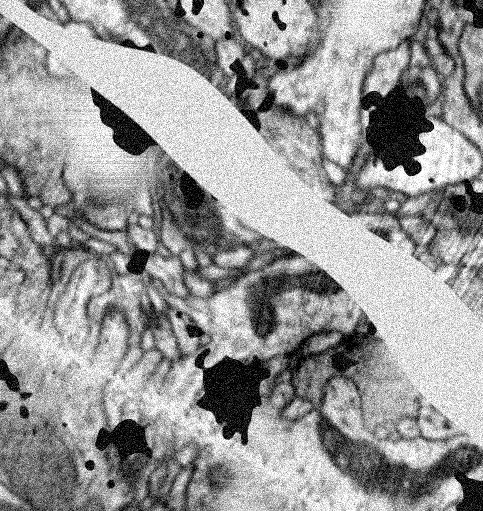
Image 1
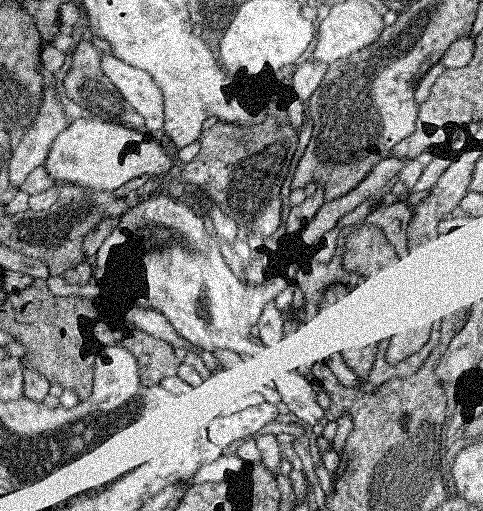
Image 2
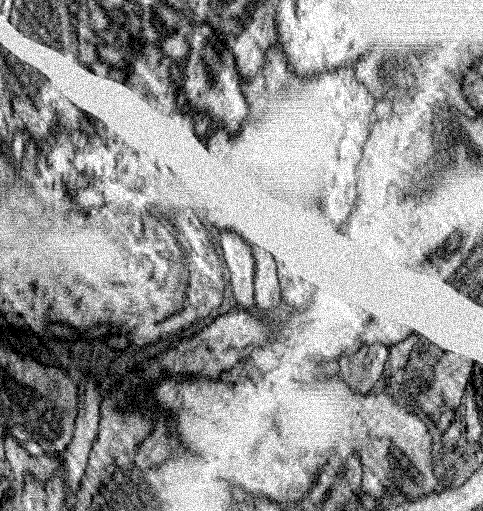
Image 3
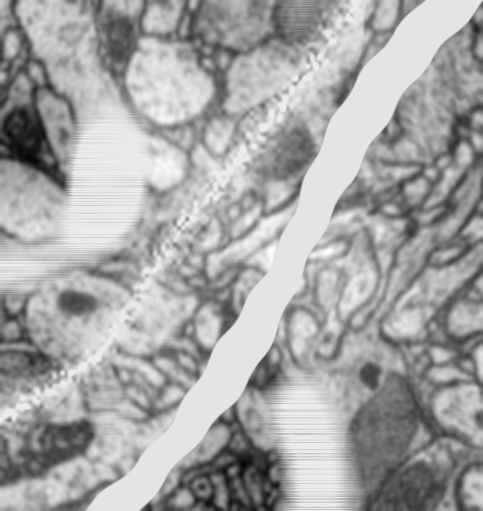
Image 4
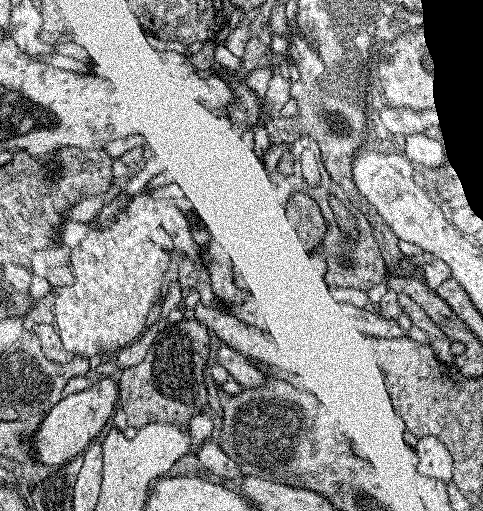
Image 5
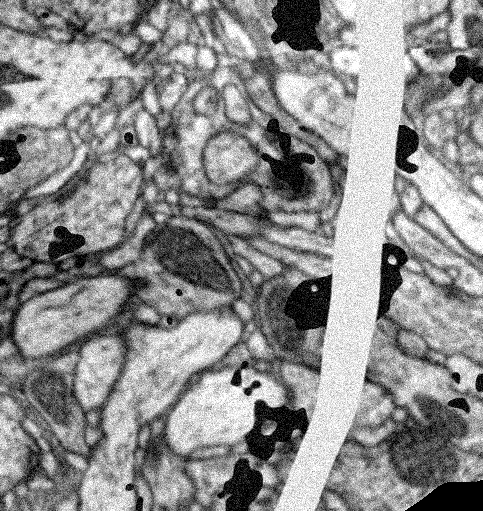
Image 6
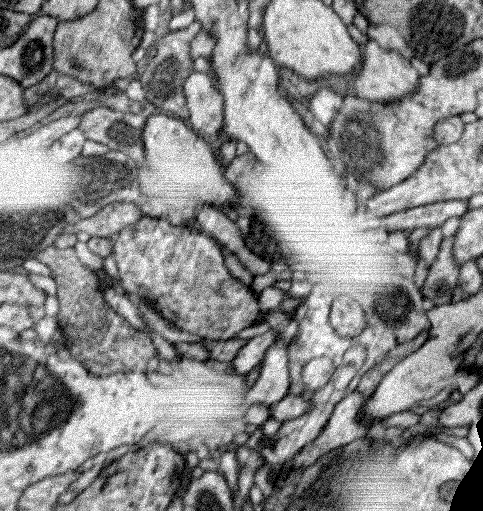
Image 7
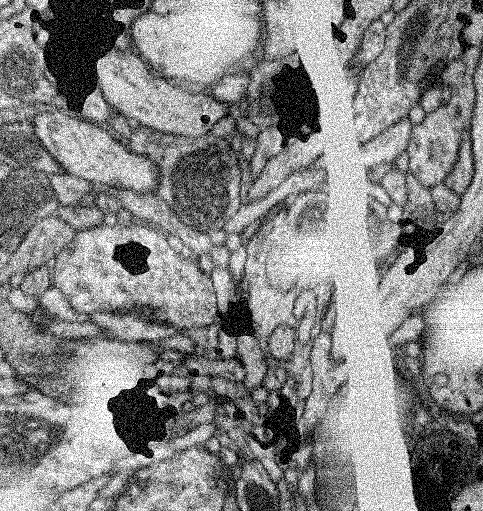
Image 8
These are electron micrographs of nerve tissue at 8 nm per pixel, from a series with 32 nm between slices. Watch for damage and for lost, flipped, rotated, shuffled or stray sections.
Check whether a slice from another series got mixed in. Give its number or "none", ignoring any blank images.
3

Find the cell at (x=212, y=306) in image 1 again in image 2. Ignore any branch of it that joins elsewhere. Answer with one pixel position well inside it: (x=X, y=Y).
(x=152, y=253)

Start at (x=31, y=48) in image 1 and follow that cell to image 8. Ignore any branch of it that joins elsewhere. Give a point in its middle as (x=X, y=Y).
(x=430, y=30)

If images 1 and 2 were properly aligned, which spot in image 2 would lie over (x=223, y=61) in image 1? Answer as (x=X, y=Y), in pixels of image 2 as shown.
(x=314, y=82)

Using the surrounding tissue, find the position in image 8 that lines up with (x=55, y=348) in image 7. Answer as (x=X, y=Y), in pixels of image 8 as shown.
(x=20, y=396)

